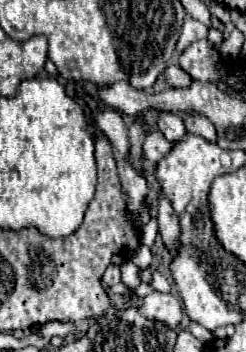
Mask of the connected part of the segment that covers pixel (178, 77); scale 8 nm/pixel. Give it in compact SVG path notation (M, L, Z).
M170 64L170 66L164 70L164 78L166 78L166 82L168 82L170 86L174 86L174 88L188 88L190 82L192 82L192 78L190 78L180 66L176 66L176 64Z

